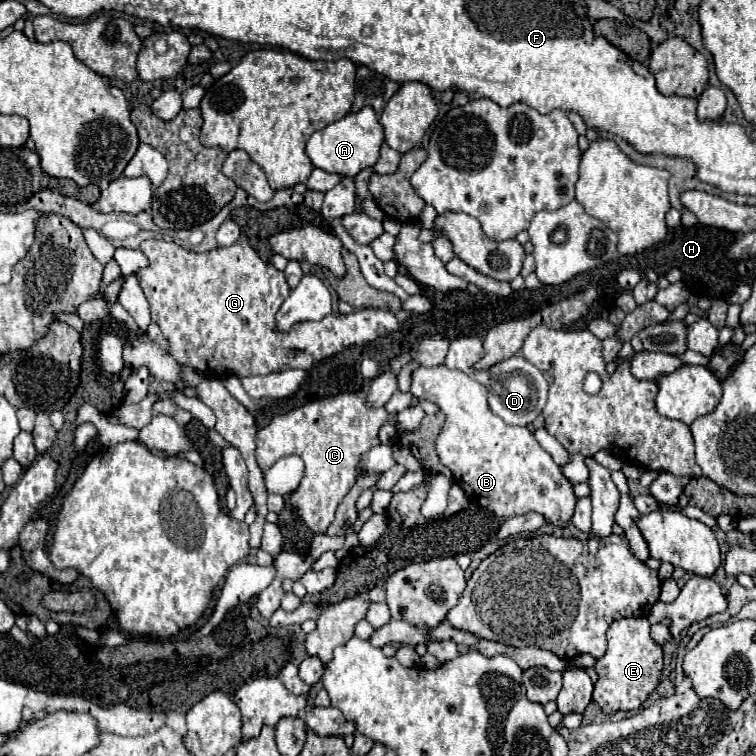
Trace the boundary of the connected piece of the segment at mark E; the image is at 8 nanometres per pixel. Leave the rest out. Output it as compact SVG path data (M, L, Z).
M646 617L618 619L608 627L608 647L606 655L596 659L598 681L594 685L592 701L604 713L632 711L640 709L650 693L656 691L664 667L662 647L650 637L650 623Z

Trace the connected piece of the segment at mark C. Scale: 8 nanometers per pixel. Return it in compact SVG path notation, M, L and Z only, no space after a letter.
M366 391L340 393L310 401L298 409L276 415L266 427L258 429L256 435L256 459L262 471L270 469L280 457L298 455L306 463L306 477L300 487L292 493L290 503L298 509L302 521L314 531L324 533L334 519L334 511L342 497L352 489L358 477L358 461L364 451L378 441L378 429L388 419L384 407L368 409Z

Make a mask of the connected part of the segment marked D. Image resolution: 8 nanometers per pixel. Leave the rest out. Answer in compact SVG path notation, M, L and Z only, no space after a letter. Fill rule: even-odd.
M514 355L506 361L500 361L496 367L490 367L486 371L486 377L476 377L476 381L488 387L488 405L490 405L492 413L496 413L508 425L522 425L522 427L532 425L534 419L544 409L546 395L548 395L548 381L542 375L542 371L538 367L534 367L532 363L528 363L522 355ZM510 373L520 373L522 379L510 381L508 379Z

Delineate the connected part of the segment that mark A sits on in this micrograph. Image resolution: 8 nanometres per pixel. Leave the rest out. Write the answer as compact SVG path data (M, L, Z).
M362 107L358 113L348 113L346 117L330 123L328 127L312 133L306 143L306 155L318 169L338 173L342 177L356 177L364 167L372 167L378 161L382 143L384 131L376 111L372 107Z

